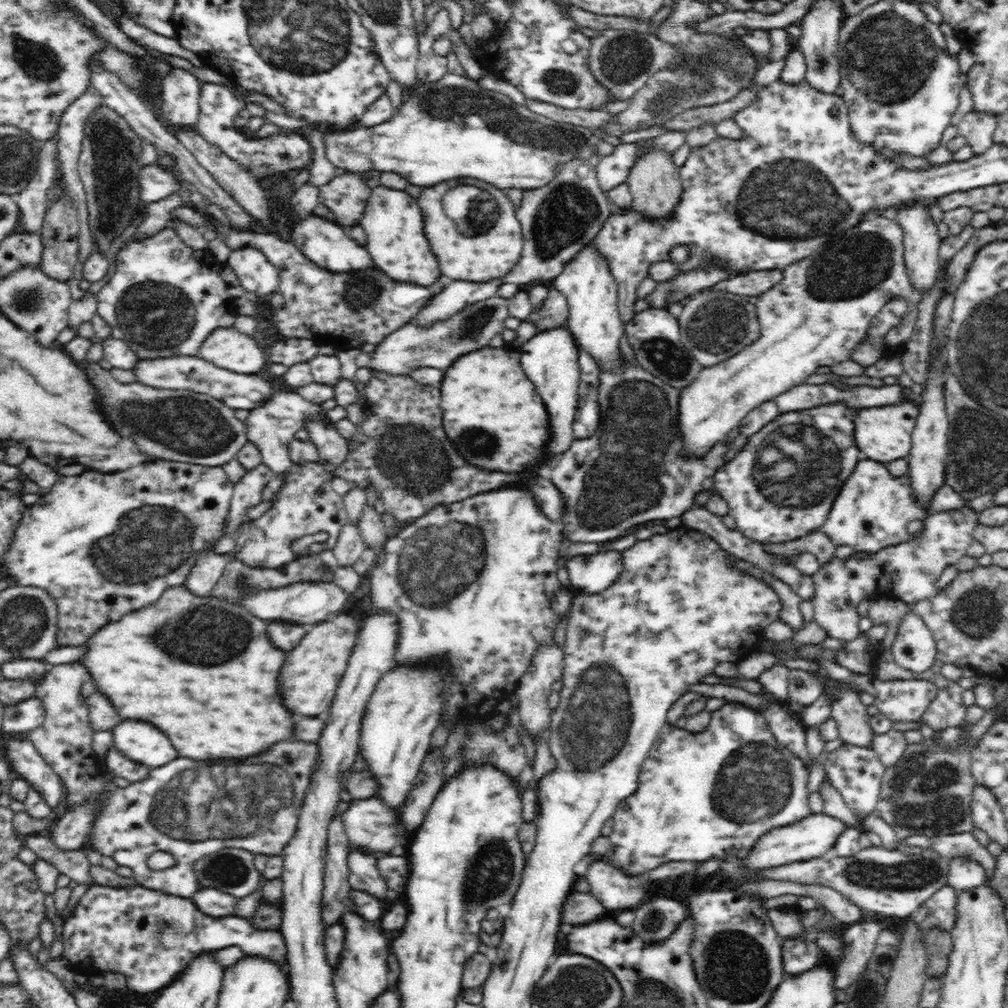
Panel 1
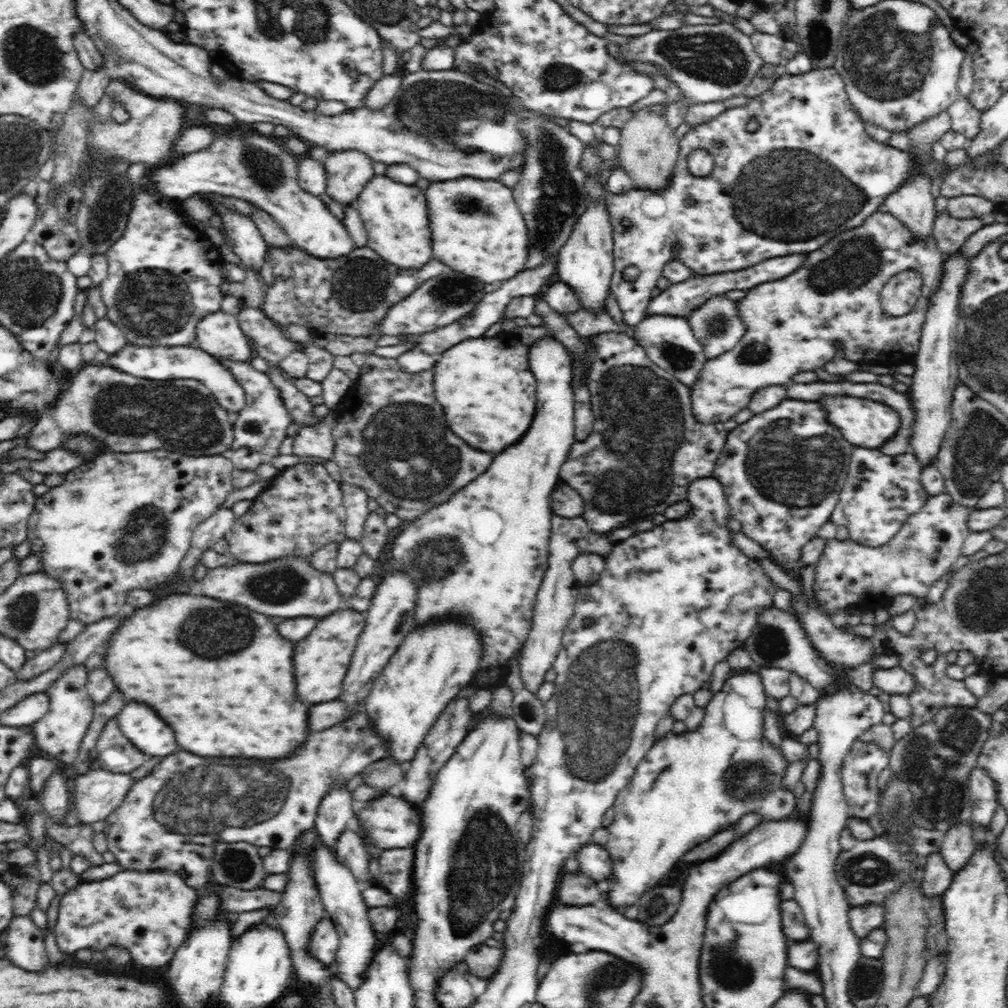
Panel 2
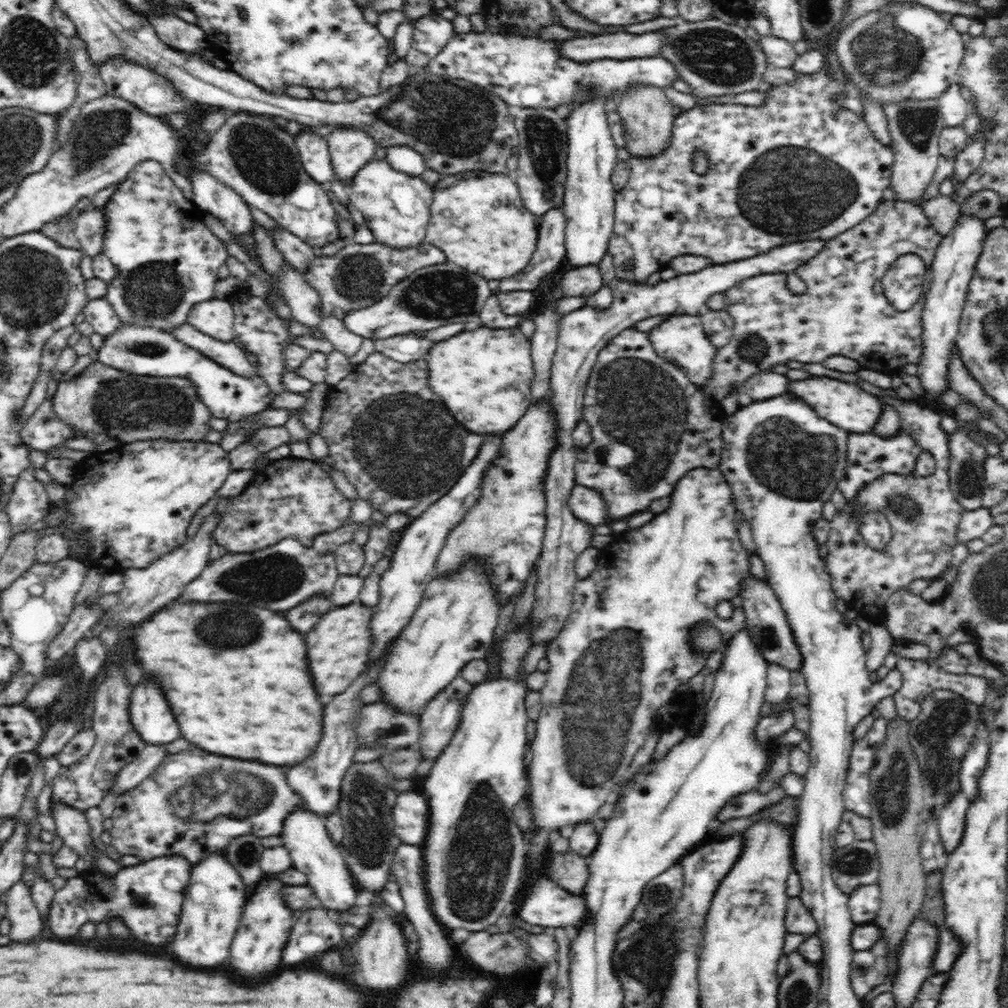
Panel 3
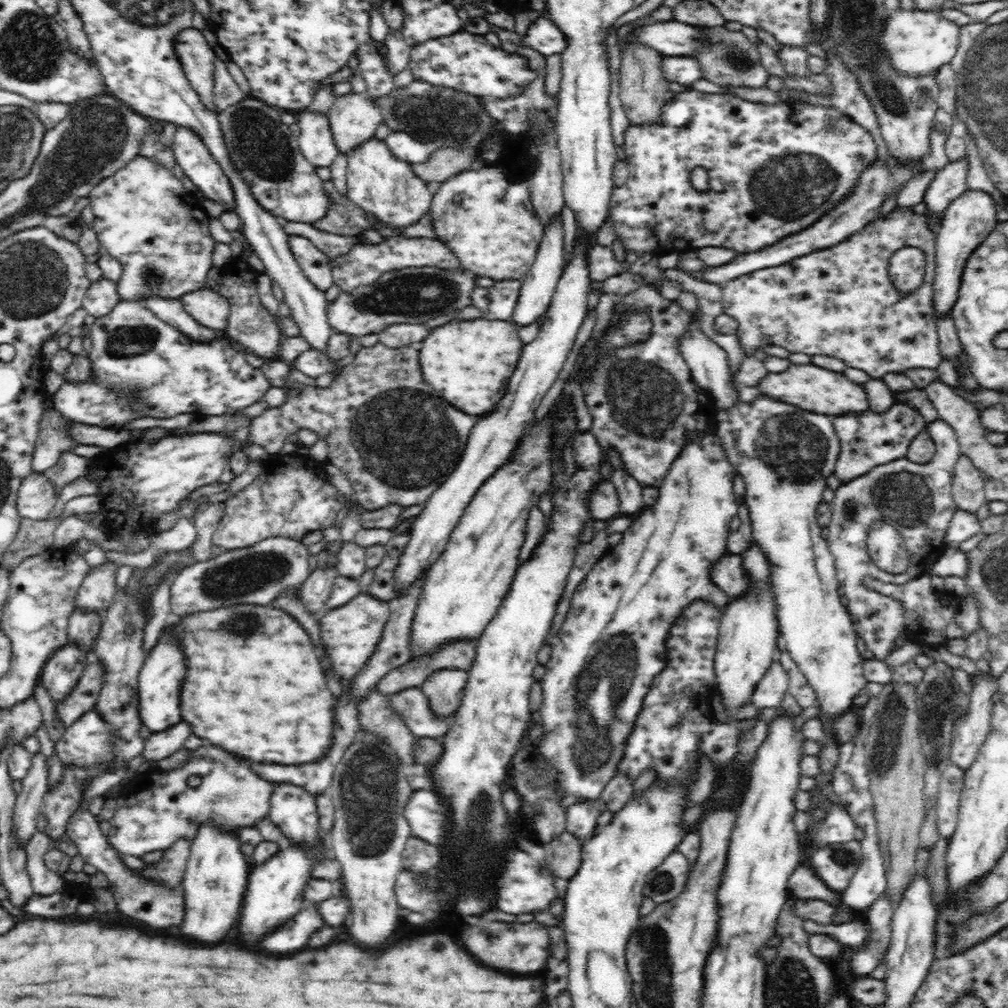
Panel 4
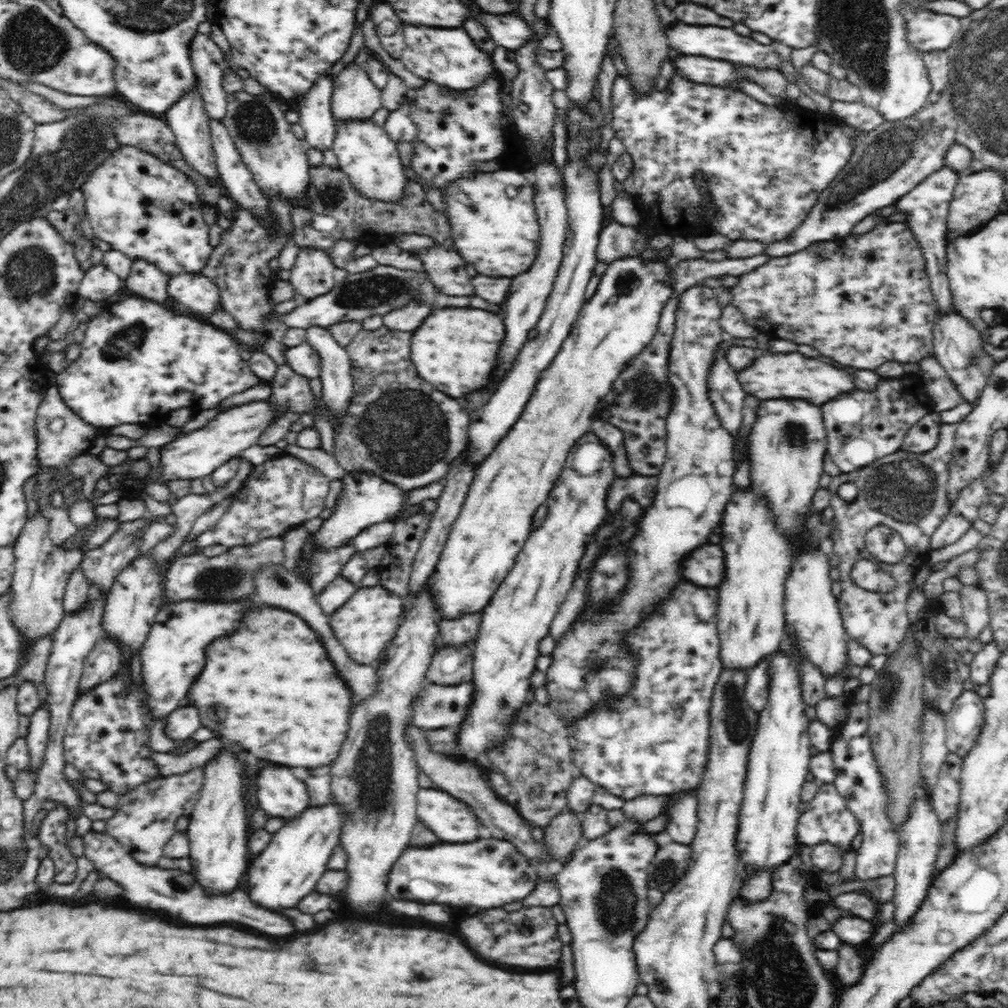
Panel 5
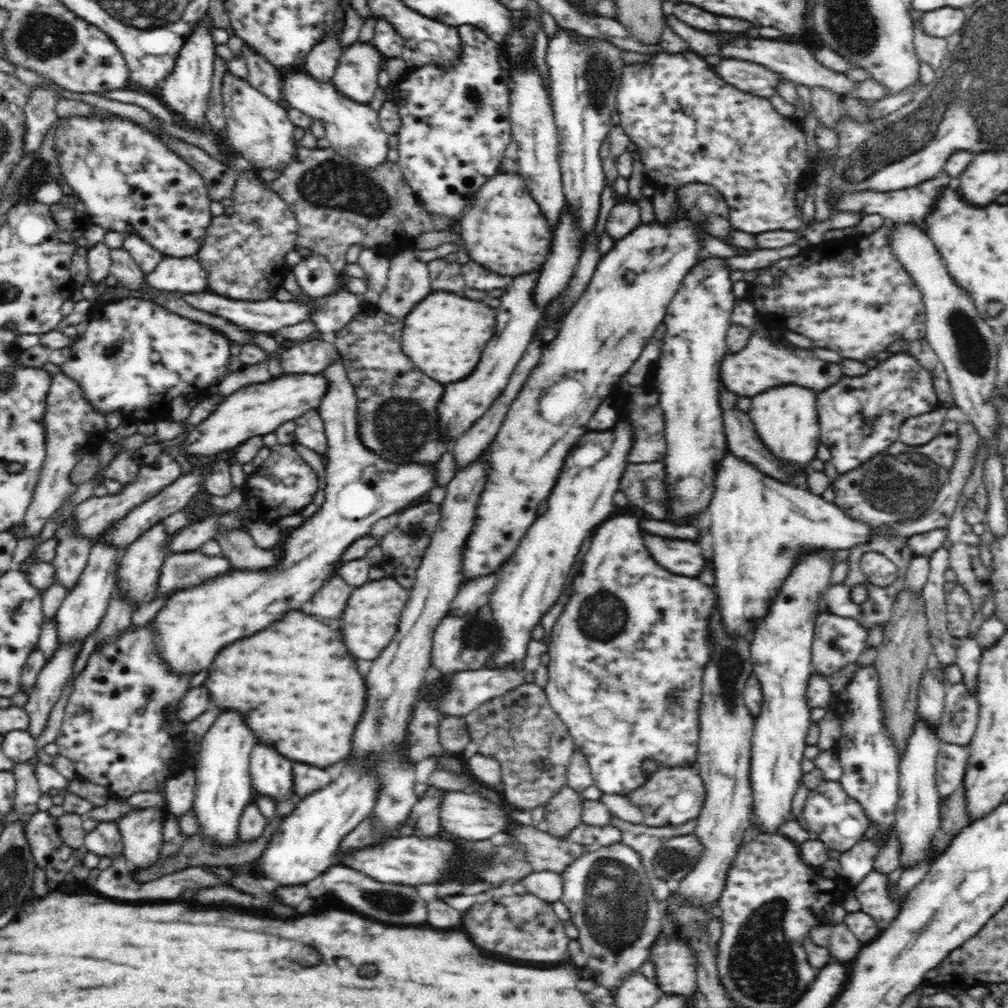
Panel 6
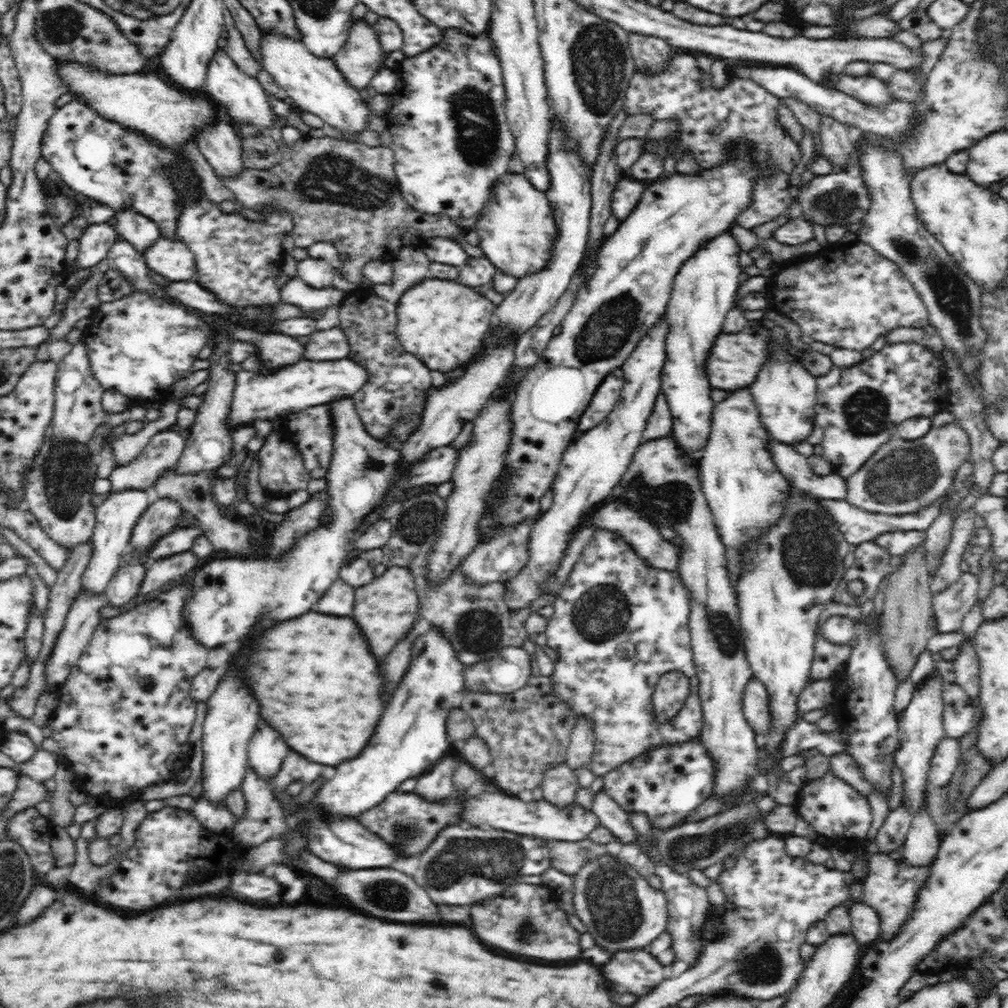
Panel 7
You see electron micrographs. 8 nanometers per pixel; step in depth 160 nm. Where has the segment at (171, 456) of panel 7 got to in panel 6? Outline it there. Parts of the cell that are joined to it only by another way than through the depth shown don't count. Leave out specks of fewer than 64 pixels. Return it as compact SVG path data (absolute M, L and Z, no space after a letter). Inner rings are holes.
M164 449L160 452L157 462L147 467L138 468L138 478L130 484L122 484L123 489L117 495L104 495L96 497L93 495L88 500L84 500L77 504L73 512L73 520L75 520L75 530L78 535L84 538L98 538L107 531L107 529L117 520L124 518L133 508L148 500L153 494L158 493L162 488L166 488L172 482L178 480L180 476L180 465L170 455L166 455Z

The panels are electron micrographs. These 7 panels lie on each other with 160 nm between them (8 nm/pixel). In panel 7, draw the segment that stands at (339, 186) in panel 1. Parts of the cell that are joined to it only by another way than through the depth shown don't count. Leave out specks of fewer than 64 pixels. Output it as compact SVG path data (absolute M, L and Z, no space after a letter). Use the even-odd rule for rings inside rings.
M363 19L353 20L349 36L333 60L344 79L360 91L371 85L384 66L385 55L378 35Z

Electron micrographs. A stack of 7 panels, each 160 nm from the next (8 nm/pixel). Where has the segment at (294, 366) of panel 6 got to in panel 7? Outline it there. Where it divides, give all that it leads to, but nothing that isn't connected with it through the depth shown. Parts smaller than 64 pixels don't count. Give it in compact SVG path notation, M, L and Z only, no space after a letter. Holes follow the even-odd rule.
M340 326L324 332L316 330L309 338L302 359L340 360L340 358L347 358L350 352L348 337L344 335Z

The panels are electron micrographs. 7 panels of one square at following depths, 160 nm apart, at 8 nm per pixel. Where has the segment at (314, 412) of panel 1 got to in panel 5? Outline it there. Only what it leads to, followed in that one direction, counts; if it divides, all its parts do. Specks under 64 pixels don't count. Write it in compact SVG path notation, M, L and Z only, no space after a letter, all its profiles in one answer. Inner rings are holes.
M134 260L130 274L124 280L124 291L169 307L172 298L168 295L168 278L157 266L145 260Z

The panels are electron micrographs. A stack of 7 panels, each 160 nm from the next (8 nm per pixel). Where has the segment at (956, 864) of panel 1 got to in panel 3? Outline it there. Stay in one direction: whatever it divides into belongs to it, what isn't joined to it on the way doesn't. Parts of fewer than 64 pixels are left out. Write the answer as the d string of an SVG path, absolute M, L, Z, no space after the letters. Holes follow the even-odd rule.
M958 790L937 810L939 835L947 853L954 852L964 836L968 806L970 802L963 790Z

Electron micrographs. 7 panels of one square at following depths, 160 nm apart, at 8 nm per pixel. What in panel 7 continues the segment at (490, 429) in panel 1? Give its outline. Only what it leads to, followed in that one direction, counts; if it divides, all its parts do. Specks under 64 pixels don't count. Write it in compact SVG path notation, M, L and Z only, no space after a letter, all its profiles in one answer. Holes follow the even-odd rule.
M426 278L406 290L396 305L396 335L410 354L416 354L430 370L446 373L470 362L493 323L496 305L484 295L452 280Z

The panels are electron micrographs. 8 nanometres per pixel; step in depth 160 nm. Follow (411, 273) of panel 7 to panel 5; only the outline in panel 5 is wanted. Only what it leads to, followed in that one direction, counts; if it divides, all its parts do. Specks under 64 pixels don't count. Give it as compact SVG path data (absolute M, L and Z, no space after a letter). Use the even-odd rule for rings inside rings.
M424 299L410 300L406 305L383 315L383 325L390 331L414 333L432 310Z

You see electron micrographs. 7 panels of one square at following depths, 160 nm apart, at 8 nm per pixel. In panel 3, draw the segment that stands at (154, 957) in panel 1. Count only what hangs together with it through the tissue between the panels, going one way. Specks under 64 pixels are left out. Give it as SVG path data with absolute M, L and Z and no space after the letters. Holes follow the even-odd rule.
M179 854L176 856L160 856L152 860L144 861L140 864L123 867L115 875L105 875L104 873L90 874L88 877L79 877L67 879L62 889L57 890L52 898L50 910L48 910L48 918L50 918L50 930L54 934L54 938L58 940L70 940L78 934L78 930L86 924L98 924L96 920L104 920L110 922L114 916L120 918L130 934L134 936L134 940L138 940L144 946L166 946L168 942L172 942L174 934L176 934L182 903L184 902L184 894L186 888L190 884L191 864Z

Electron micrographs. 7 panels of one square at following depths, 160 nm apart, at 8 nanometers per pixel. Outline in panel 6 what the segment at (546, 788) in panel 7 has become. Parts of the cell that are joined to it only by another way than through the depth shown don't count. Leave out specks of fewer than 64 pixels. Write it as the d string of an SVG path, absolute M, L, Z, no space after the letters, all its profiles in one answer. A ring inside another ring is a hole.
M564 784L544 806L548 832L556 838L566 839L581 822L582 803L581 794Z

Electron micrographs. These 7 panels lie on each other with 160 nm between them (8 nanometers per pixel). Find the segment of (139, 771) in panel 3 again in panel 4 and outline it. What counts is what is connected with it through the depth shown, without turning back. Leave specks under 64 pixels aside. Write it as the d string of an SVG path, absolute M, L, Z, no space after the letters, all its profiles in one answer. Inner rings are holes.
M180 722L174 728L162 732L154 732L145 740L141 755L144 760L150 762L164 760L172 756L176 750L180 750L188 736L190 736L190 726L186 722Z

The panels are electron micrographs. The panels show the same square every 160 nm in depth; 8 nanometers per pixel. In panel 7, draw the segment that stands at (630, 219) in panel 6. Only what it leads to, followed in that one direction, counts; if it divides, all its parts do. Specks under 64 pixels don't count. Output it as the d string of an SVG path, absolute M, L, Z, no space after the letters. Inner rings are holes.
M627 173L617 182L612 198L611 214L620 223L624 222L627 216L630 216L630 212L639 204L645 188L646 184L644 182L636 180Z

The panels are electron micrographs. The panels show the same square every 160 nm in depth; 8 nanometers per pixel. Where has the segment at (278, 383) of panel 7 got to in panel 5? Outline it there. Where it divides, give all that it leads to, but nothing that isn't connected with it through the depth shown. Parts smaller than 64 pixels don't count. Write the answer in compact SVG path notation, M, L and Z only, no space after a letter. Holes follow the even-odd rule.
M269 400L236 405L220 412L214 420L210 420L202 428L180 435L176 440L160 448L159 482L166 485L170 480L209 479L209 475L216 468L220 468L230 459L238 458L242 450L257 444L262 431L268 428L276 415L279 415L279 410L275 404L270 404Z

